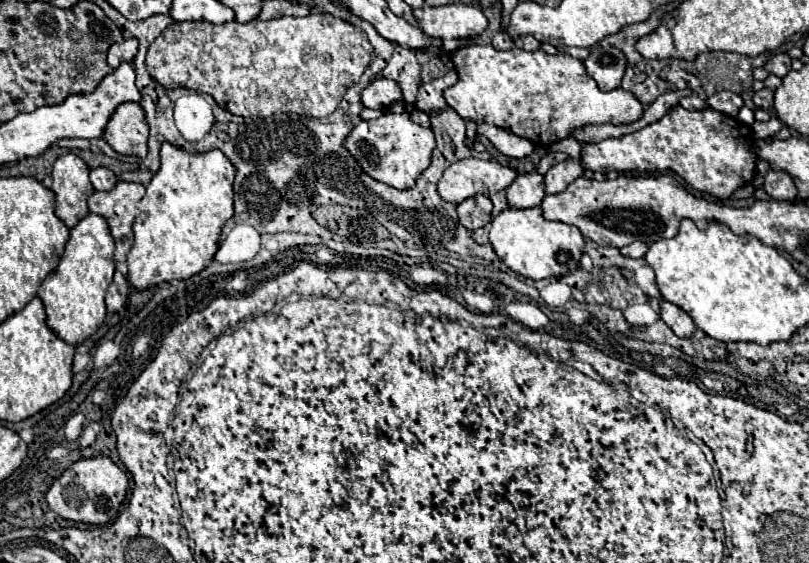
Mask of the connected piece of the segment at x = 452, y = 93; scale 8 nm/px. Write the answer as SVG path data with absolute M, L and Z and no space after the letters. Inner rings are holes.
M471 45L471 47L459 47L453 53L453 63L459 71L459 81L445 91L445 101L449 107L453 107L463 119L475 119L477 123L491 123L495 127L501 127L505 131L511 131L523 139L529 139L533 145L543 147L551 145L559 139L569 137L569 131L573 127L581 127L581 123L633 123L641 119L643 105L639 99L625 91L625 89L613 89L613 91L599 91L597 83L585 75L583 63L567 53L547 55L545 51L497 51L493 45Z

